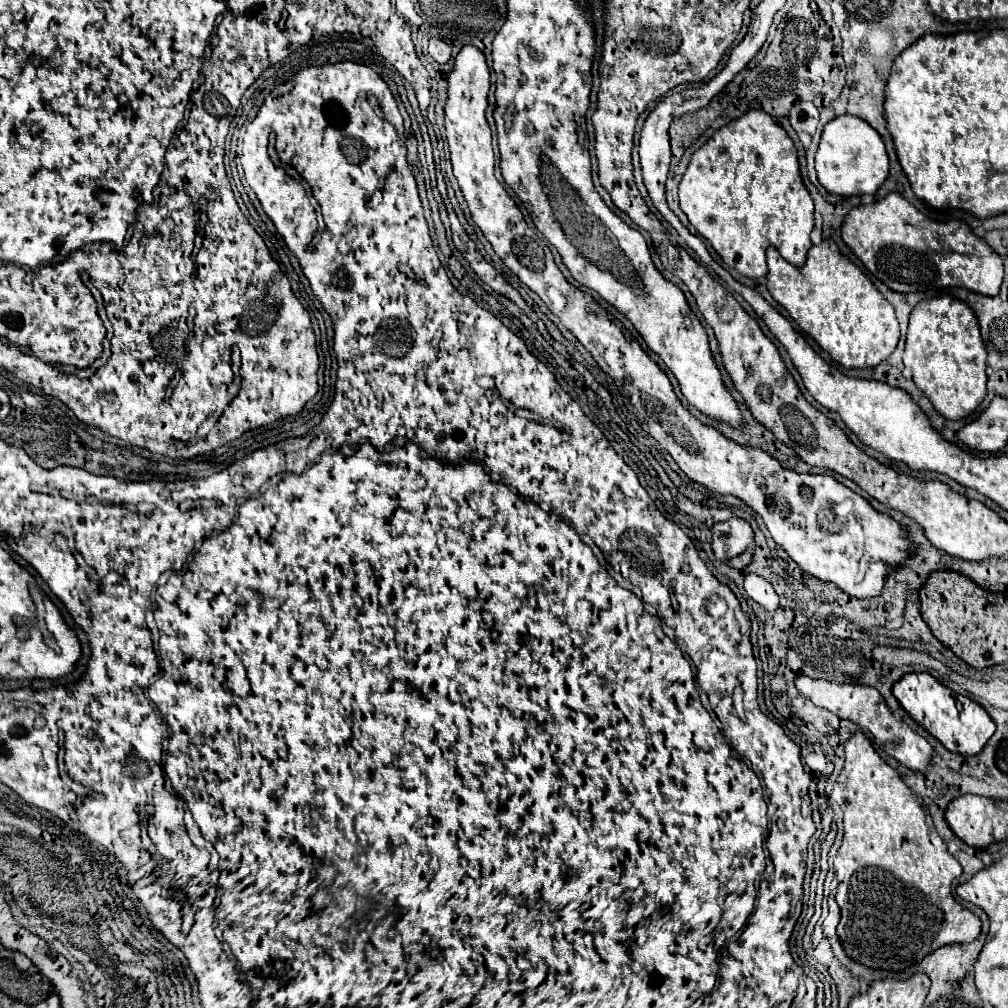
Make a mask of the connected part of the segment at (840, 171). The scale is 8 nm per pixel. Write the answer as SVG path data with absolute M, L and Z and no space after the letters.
M838 116L822 130L822 138L816 152L816 172L820 184L830 194L862 196L874 194L888 176L888 154L882 138L870 124L854 116Z

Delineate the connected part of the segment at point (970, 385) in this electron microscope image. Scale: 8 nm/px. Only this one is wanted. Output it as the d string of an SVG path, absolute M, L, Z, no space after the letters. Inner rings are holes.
M950 294L928 298L916 304L916 308L910 314L908 340L904 348L904 366L912 370L912 380L930 398L930 402L942 416L950 420L960 420L972 414L986 396L986 372L984 372L986 370L986 348L984 348L974 312L962 300Z

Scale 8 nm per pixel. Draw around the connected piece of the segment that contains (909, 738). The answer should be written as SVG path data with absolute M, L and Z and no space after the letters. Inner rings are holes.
M796 676L794 684L796 684L798 692L804 694L808 700L812 700L818 708L830 710L840 718L856 722L860 728L868 730L874 736L874 742L880 748L890 746L892 750L886 750L886 752L892 758L896 758L900 764L904 764L904 766L908 766L916 772L926 772L926 768L930 766L932 752L934 752L932 746L920 734L916 734L908 724L894 718L894 714L890 712L882 694L876 688L862 686L862 684L834 684L834 682L828 682L828 680L812 680L808 676Z

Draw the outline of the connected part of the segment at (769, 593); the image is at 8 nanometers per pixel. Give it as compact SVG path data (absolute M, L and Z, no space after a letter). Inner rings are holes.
M747 575L743 586L748 596L766 610L774 611L779 607L779 597L772 584L761 576Z

